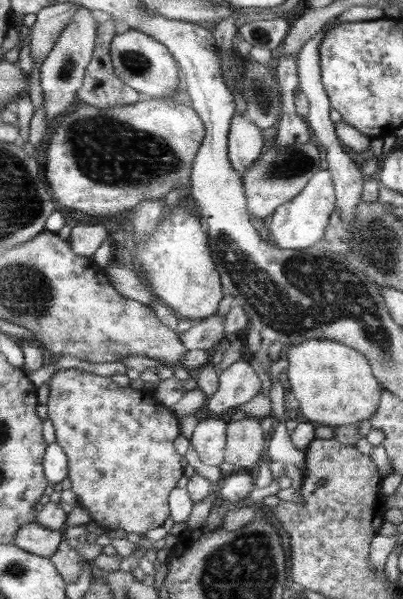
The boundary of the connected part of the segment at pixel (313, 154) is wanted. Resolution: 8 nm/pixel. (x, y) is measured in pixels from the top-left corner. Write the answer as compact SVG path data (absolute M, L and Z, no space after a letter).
M272 140L263 149L261 155L244 171L242 175L242 188L244 188L247 200L247 209L256 218L266 218L285 202L298 196L320 171L320 151L318 144L308 141L306 144L293 144L292 146L279 146Z

